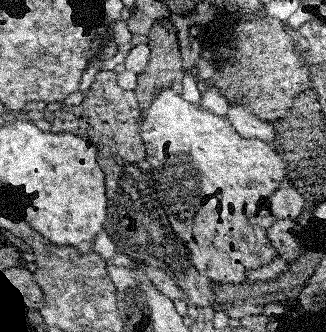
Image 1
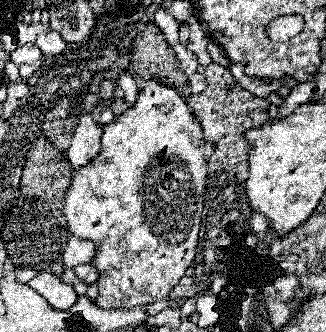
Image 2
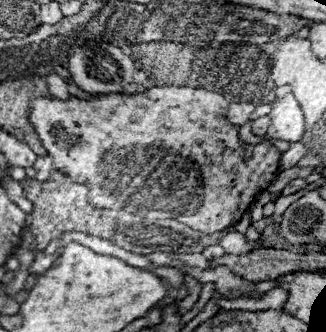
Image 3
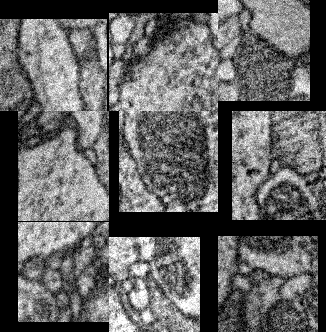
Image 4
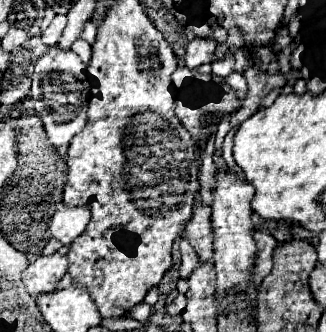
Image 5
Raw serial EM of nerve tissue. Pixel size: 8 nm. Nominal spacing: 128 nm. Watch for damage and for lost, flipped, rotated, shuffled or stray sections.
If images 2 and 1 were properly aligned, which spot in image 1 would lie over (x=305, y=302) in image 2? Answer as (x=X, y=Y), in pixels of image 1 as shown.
(x=87, y=316)

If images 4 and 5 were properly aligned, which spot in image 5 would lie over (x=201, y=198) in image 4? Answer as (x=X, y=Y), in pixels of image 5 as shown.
(x=144, y=119)

